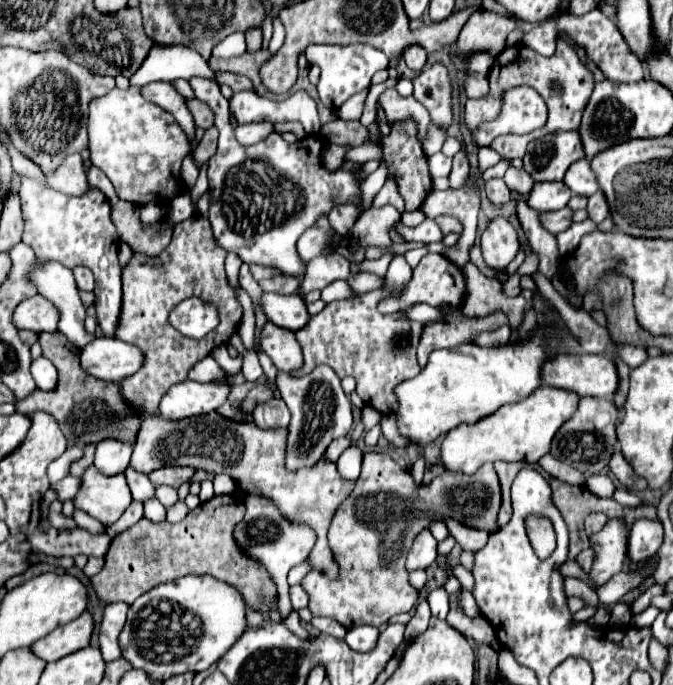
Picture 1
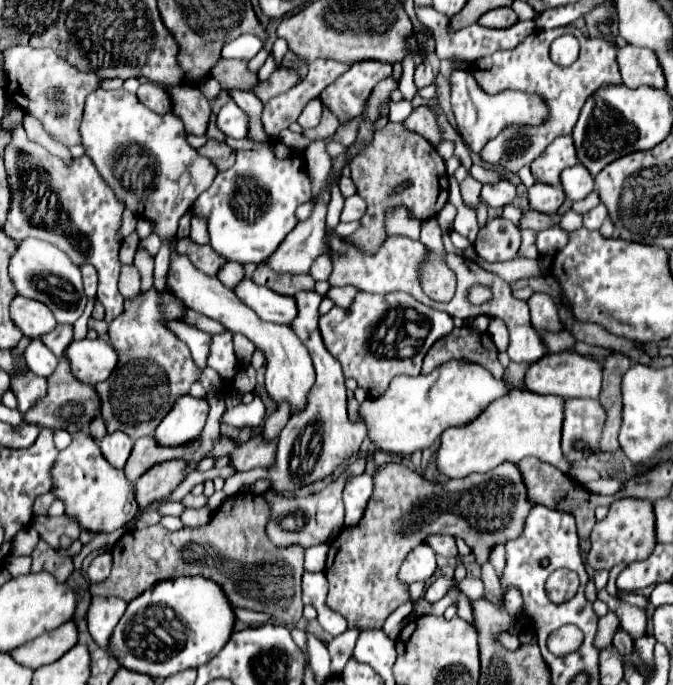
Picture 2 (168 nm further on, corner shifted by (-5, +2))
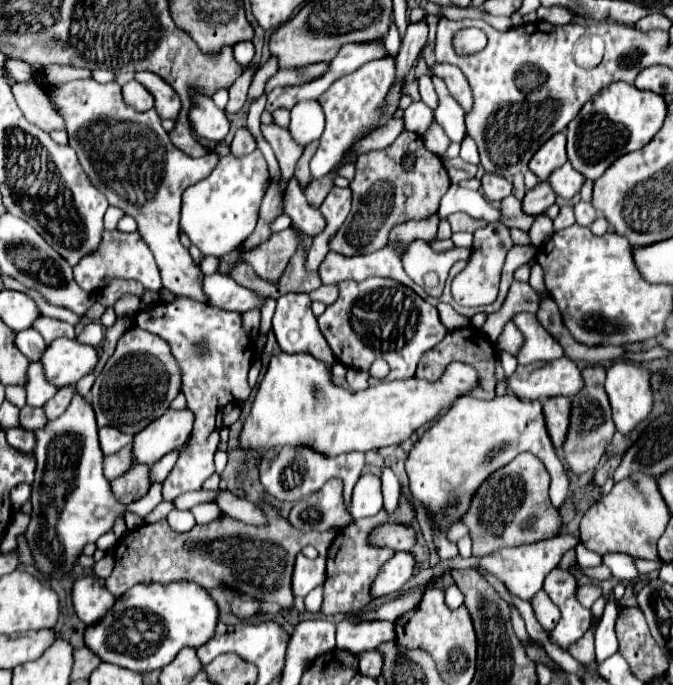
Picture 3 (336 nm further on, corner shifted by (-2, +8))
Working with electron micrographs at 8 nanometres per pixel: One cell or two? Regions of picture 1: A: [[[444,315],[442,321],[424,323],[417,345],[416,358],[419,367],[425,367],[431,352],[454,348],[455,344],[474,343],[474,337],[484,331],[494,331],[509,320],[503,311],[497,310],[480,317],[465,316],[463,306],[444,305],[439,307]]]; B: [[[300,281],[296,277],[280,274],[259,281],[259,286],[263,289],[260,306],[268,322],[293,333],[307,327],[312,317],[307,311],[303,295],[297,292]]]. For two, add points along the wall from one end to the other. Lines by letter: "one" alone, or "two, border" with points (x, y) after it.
A: one
B: two, border (296, 292), (289, 294), (263, 293)

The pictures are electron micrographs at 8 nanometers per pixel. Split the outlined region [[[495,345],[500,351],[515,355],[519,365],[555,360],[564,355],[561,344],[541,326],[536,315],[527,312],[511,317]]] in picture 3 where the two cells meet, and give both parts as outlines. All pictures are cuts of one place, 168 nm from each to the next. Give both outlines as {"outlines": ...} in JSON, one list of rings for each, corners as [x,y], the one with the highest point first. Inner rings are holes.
{"outlines":[[[[521,312],[513,315],[511,320],[524,339],[521,349],[514,356],[519,365],[555,360],[564,355],[561,344],[541,326],[536,315]]],[[[511,320],[505,324],[495,345],[500,351],[504,350],[504,352],[508,352],[509,354],[517,355],[523,342],[523,335],[521,335],[520,330],[517,329],[517,326],[515,326],[514,322]]]]}

